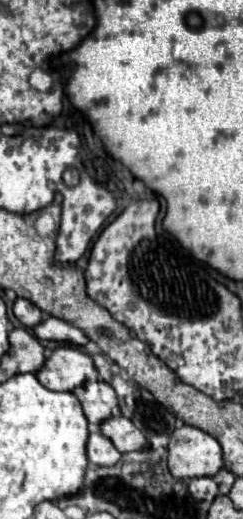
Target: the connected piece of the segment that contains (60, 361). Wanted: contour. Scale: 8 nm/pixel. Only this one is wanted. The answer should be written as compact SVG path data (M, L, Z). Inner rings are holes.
M57 347L35 373L39 383L51 391L73 391L95 371L93 359L79 347Z

